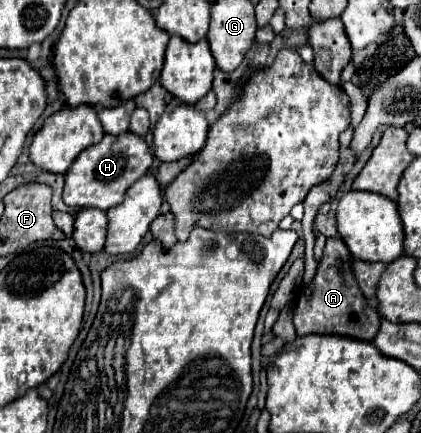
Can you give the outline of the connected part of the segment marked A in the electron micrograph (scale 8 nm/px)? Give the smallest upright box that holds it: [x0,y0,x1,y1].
[293,236,381,342]

